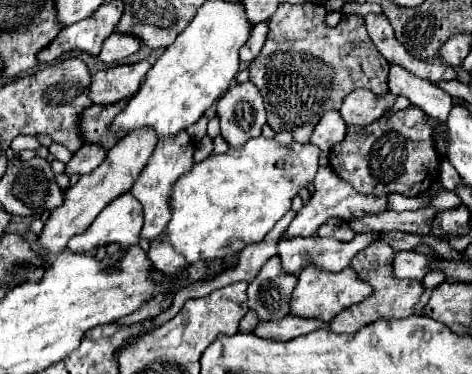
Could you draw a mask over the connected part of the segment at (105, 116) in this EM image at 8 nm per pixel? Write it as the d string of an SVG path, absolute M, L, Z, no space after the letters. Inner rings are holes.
M127 100L109 104L109 106L93 104L91 108L87 108L81 118L81 134L85 136L85 140L101 144L105 150L113 148L117 144L117 140L115 140L115 136L107 136L107 124L111 124L111 120L115 120L115 116L125 106L127 106Z

